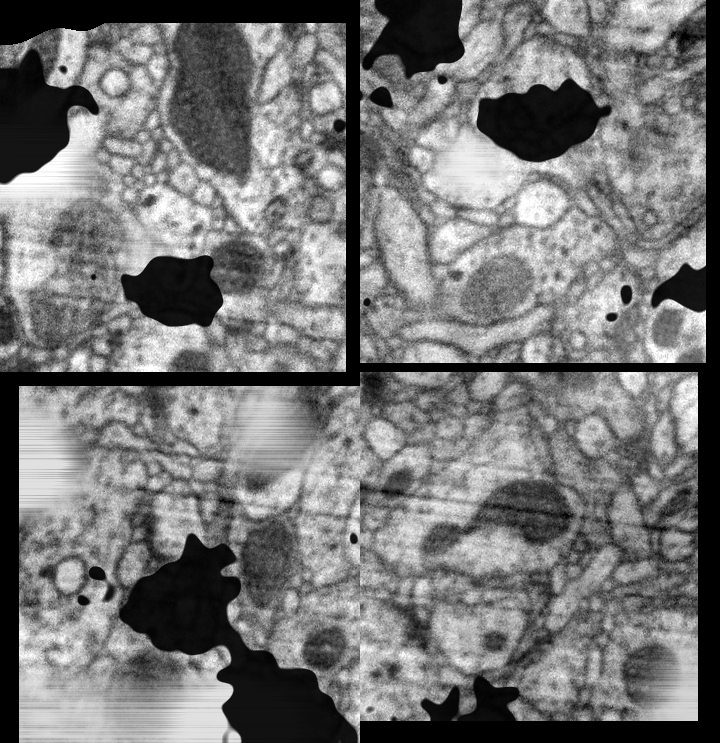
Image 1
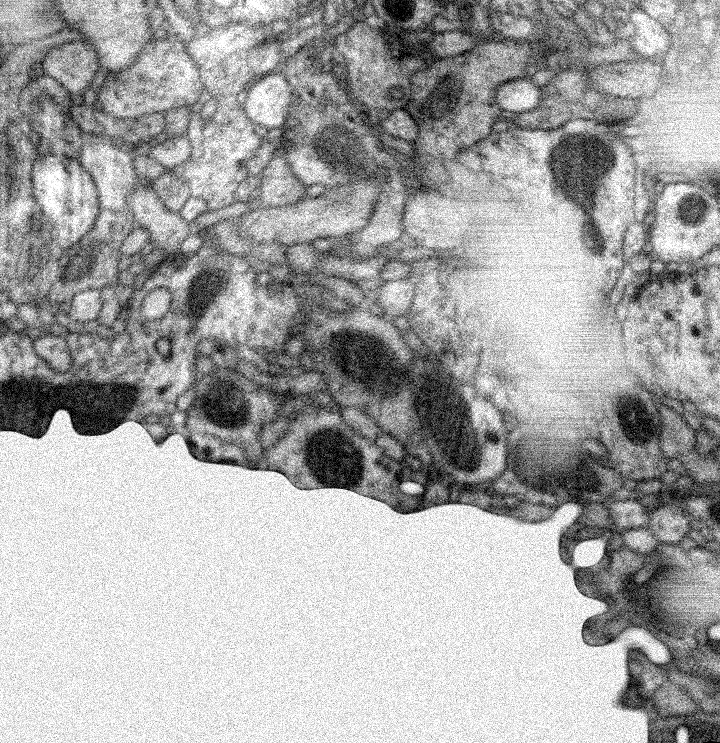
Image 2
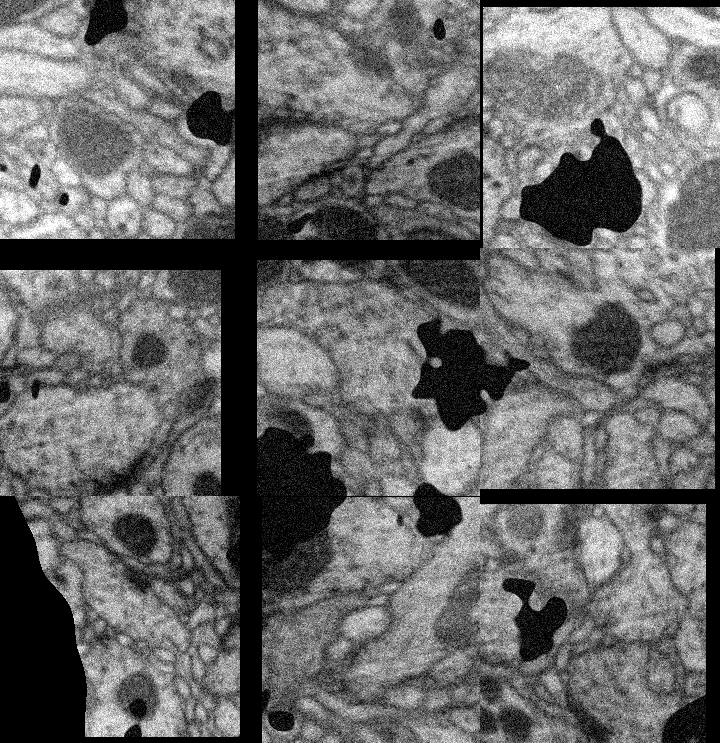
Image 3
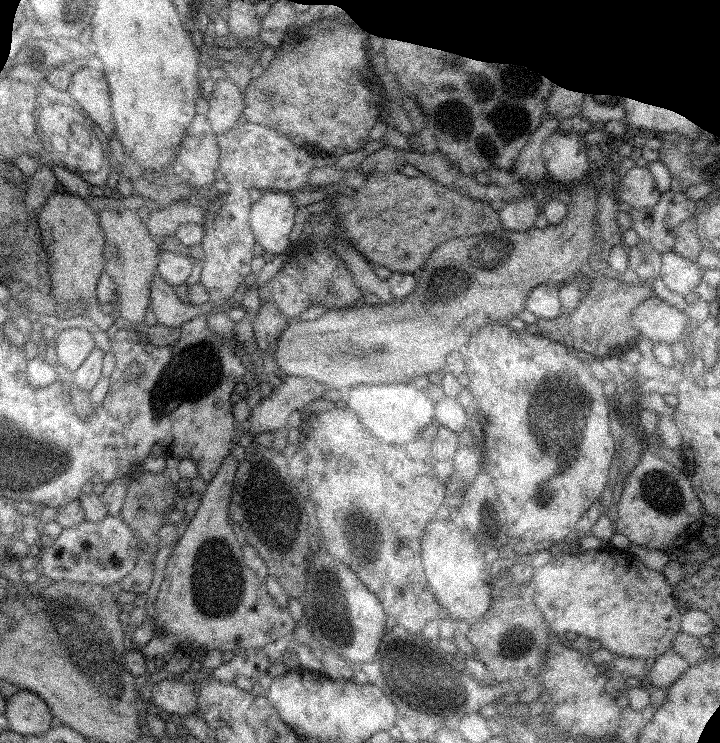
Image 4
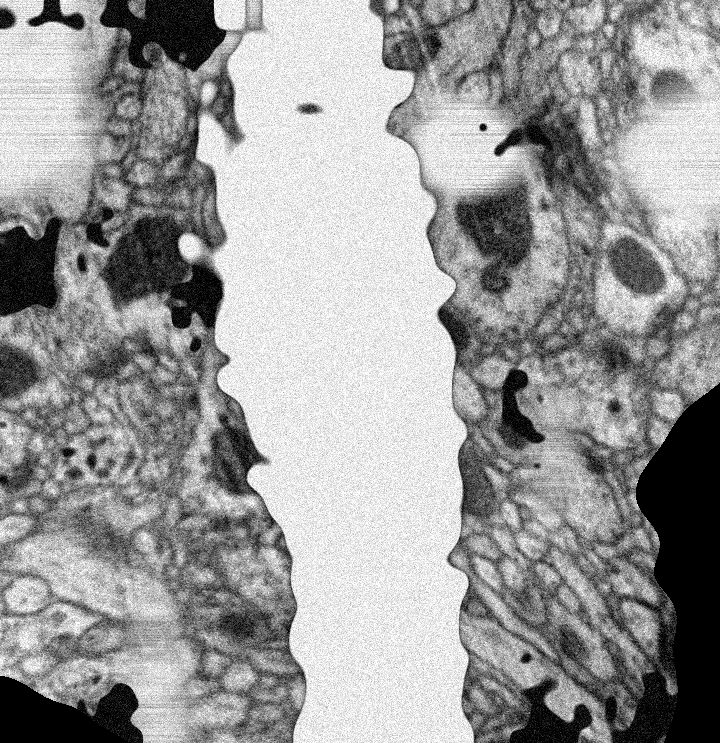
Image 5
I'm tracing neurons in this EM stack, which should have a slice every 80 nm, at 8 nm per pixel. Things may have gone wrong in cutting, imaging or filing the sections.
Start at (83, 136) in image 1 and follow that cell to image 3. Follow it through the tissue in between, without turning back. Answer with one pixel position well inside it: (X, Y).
(648, 45)

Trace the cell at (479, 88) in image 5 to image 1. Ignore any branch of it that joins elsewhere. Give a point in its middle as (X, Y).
(592, 436)

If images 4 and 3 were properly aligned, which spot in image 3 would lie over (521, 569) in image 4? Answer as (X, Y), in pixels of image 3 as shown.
(181, 411)

